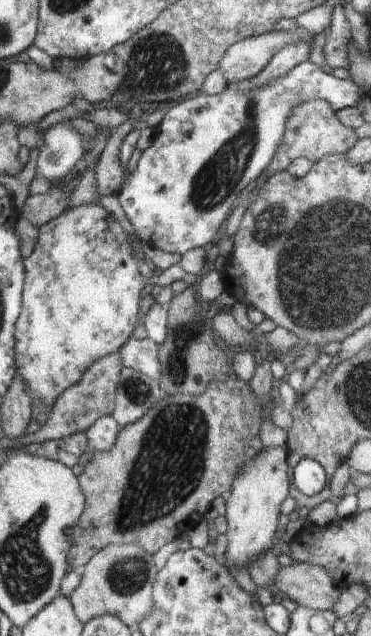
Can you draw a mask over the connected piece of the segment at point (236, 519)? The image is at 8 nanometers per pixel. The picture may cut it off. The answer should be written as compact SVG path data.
M277 447L260 452L250 464L246 464L240 475L235 476L231 493L226 497L226 520L228 547L224 556L230 571L241 567L250 567L272 546L276 537L276 528L280 505L289 496L290 474L288 474L287 452Z

